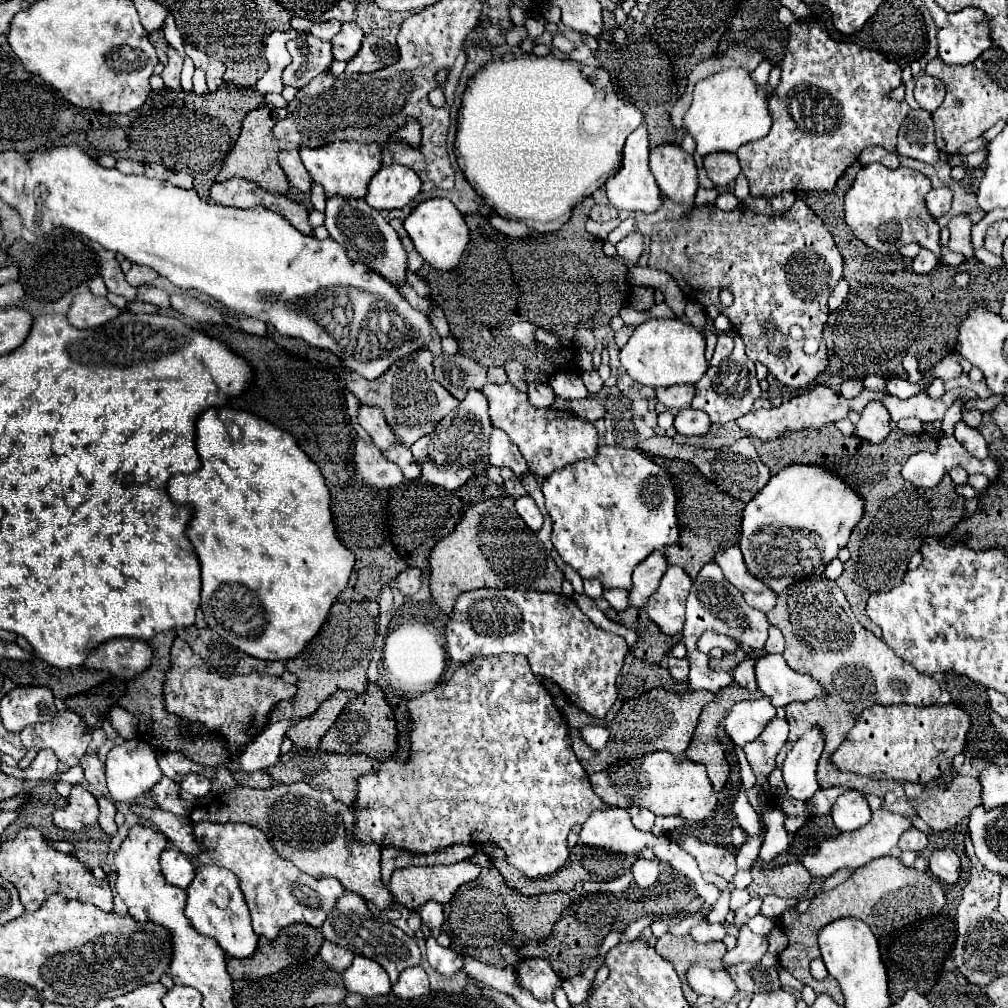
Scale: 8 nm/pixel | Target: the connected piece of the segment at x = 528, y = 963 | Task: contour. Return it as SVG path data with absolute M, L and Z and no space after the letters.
M524 958L516 964L518 984L528 990L536 1000L548 1002L554 998L554 990L562 984L562 980L552 970L550 962L544 958Z

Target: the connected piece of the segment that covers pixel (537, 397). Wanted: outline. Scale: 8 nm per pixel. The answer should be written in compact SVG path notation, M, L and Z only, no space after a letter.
M530 384L528 386L528 400L534 408L548 408L554 402L556 394L548 384Z

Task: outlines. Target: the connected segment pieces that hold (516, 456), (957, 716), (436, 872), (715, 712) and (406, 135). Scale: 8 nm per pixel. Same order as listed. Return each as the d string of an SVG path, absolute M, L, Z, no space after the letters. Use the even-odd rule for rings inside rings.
M492 426L492 438L490 438L490 450L488 450L488 460L490 464L502 468L502 466L508 466L514 470L516 478L520 478L528 466L518 450L516 444L510 442L508 434L504 434L504 430Z
M908 704L898 706L872 706L862 712L846 740L838 746L838 750L832 754L832 764L838 770L844 772L856 772L860 776L868 778L892 778L898 782L914 782L914 784L926 784L934 778L940 778L946 770L952 768L952 758L960 752L964 752L966 746L966 732L970 728L970 716L948 704L948 706L928 706L928 708L916 708Z
M468 860L450 865L411 866L396 870L390 878L388 888L394 896L394 904L406 906L406 908L412 910L412 908L420 908L428 900L434 900L438 904L446 904L452 898L452 894L458 890L458 886L474 880L478 874L480 874L480 868L472 862L468 862Z
M732 684L732 686L728 686L726 690L720 690L720 692L716 694L716 698L714 698L714 700L702 710L702 714L700 714L700 722L698 722L696 732L694 732L694 736L692 736L692 742L690 742L690 746L688 746L688 750L686 750L684 754L686 754L686 758L690 758L692 762L700 762L700 764L706 766L708 778L710 778L710 782L712 782L712 786L714 786L714 792L722 790L722 786L726 784L728 772L730 772L728 760L726 760L724 750L722 750L720 742L718 742L718 734L716 734L716 732L718 732L718 726L720 726L720 722L726 718L726 714L730 712L730 708L732 708L736 702L754 700L754 698L760 698L760 690L758 690L758 692L748 692L746 688L740 688L738 684Z
M408 122L402 130L398 130L394 134L394 140L404 140L404 142L408 142L412 146L418 146L418 142L420 142L420 126L416 122Z

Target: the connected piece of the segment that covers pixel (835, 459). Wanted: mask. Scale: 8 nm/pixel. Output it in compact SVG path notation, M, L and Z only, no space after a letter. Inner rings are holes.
M892 422L888 438L880 444L870 444L858 436L836 436L836 426L828 424L824 428L786 434L784 438L766 444L756 440L756 450L760 460L770 468L770 474L776 474L792 464L824 466L826 470L838 474L848 486L852 486L852 490L856 490L856 494L864 498L864 516L856 524L846 546L850 550L850 560L844 562L844 574L836 580L836 584L846 594L846 600L862 626L880 636L880 628L866 614L870 594L892 590L902 582L906 564L912 554L920 550L922 542L930 534L928 530L938 530L938 536L946 536L952 526L964 518L964 498L954 492L954 484L948 474L932 490L916 488L900 474L902 464L912 454L932 450L932 440L924 434L904 434Z

